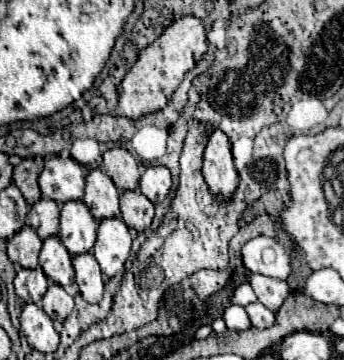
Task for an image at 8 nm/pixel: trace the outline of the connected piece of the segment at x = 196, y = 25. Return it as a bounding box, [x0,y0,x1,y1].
[117,17,207,119]

